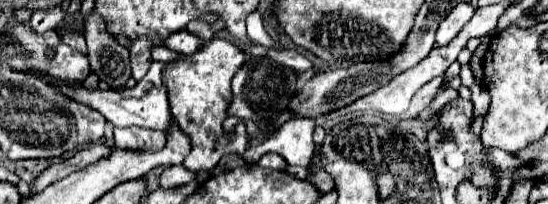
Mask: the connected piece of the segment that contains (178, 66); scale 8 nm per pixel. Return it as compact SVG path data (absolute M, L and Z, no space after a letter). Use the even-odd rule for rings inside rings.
M211 39L203 49L199 49L199 53L181 55L177 61L165 63L163 67L171 113L179 127L191 137L191 153L183 161L189 171L211 171L223 155L241 153L241 139L239 143L229 143L221 125L227 119L225 109L231 101L231 79L243 61L245 55L239 47L225 39Z

